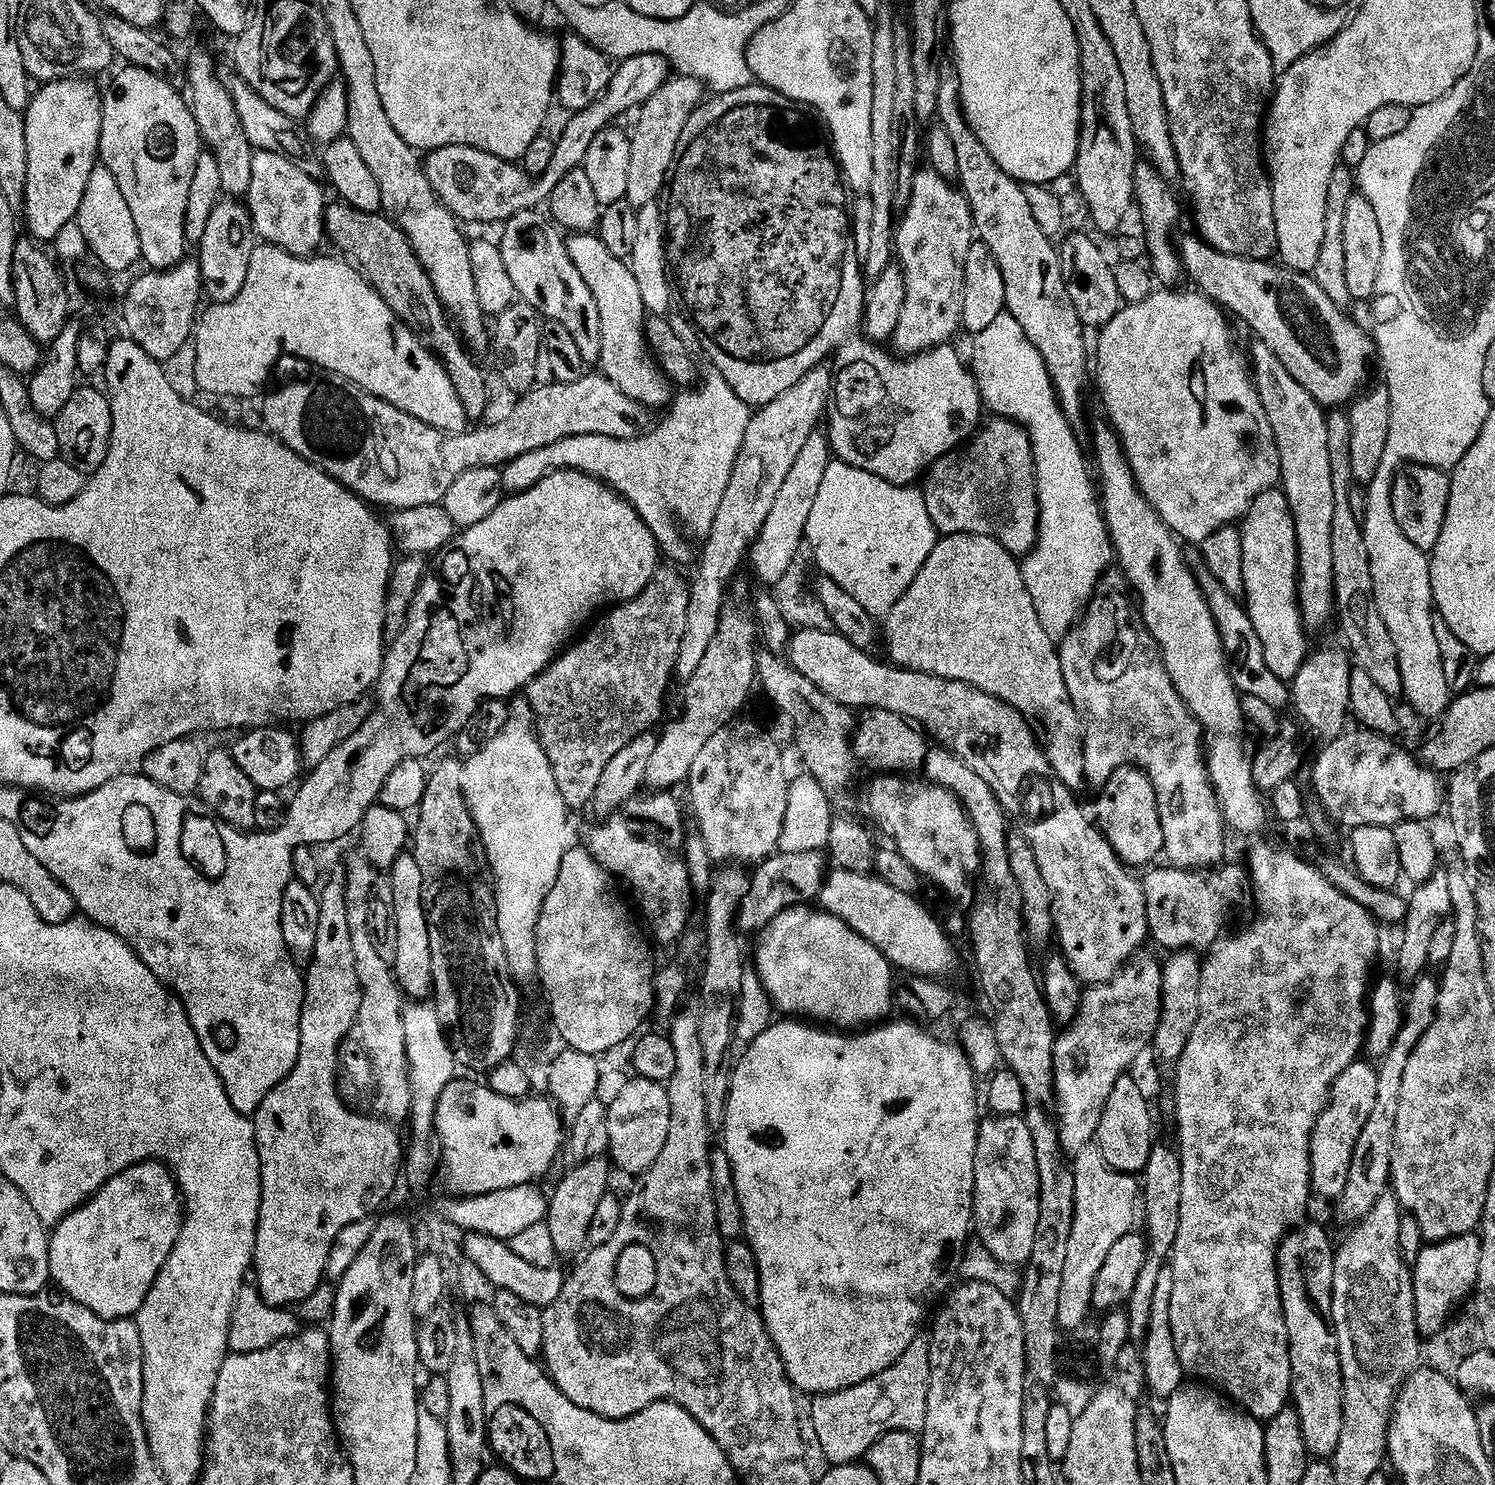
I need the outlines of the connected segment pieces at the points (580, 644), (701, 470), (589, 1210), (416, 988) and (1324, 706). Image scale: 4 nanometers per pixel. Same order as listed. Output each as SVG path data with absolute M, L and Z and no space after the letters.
M676 566L657 568L654 578L638 598L609 607L591 625L592 629L589 627L575 643L565 647L528 684L528 704L536 715L534 727L554 770L554 782L558 782L558 790L570 810L587 809L596 793L597 779L612 755L638 734L647 733L651 724L665 719L664 699L668 696L668 687L674 684L682 634L686 634L686 610L690 606L690 584L680 572L683 571Z
M715 370L703 373L702 383L691 390L684 390L675 397L674 403L667 409L664 421L660 425L649 427L639 436L629 438L603 437L601 434L575 435L574 438L564 438L540 450L524 454L522 458L514 459L501 469L503 490L507 495L516 495L532 489L538 481L550 473L560 471L575 471L593 476L607 484L617 496L624 497L638 510L642 522L650 526L650 534L654 534L656 544L661 553L668 556L673 565L695 565L698 560L697 545L692 545L684 537L680 524L685 524L697 538L710 534L710 526L714 526L714 518L718 518L718 506L722 506L722 498L726 495L726 486L730 486L730 474L734 464L738 462L738 454L742 450L742 438L746 438L746 426L750 426L754 412L738 394Z
M596 1156L593 1160L585 1160L572 1167L576 1168L570 1169L557 1182L556 1189L550 1192L546 1217L554 1241L554 1250L560 1258L576 1255L579 1257L589 1247L590 1221L594 1218L602 1198L609 1195L608 1179L611 1178L612 1172L614 1173L613 1165L604 1156Z
M403 854L387 873L392 902L392 930L396 934L396 962L394 971L400 991L409 1001L427 1001L433 995L432 955L430 954L430 930L426 922L426 910L422 902L422 866L415 856Z
M1343 647L1320 648L1309 655L1300 667L1290 688L1290 700L1300 711L1300 716L1321 736L1321 741L1331 742L1345 731L1344 723L1350 720L1350 680L1354 669L1349 653Z

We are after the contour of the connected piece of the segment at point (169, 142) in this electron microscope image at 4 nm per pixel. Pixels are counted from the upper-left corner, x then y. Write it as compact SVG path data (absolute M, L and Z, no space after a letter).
M124 66L124 69L117 74L109 86L108 92L103 93L102 107L102 130L100 131L100 155L99 163L110 170L110 174L114 174L114 178L118 181L118 187L122 189L122 198L126 198L126 202L130 206L130 214L134 214L134 226L138 226L138 242L140 243L140 254L143 263L152 270L163 270L172 268L176 264L182 263L189 255L190 245L186 238L186 201L190 198L190 185L194 182L194 166L198 166L198 158L202 151L202 141L200 131L192 117L192 109L179 96L181 94L163 75L156 75L146 71L146 69Z

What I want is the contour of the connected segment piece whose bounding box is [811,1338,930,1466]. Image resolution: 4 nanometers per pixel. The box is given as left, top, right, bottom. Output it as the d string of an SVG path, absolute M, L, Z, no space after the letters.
M927 1338L913 1339L912 1344L882 1374L870 1378L853 1388L817 1396L812 1404L812 1428L816 1431L816 1440L820 1443L820 1452L829 1461L829 1465L855 1464L863 1461L868 1452L886 1434L891 1432L923 1433L926 1426L926 1406L930 1394L930 1342Z

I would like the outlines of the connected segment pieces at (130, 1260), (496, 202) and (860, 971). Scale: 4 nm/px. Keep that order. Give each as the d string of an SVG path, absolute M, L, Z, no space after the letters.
M143 1160L140 1164L135 1164L132 1168L127 1168L122 1174L107 1180L102 1187L96 1191L96 1195L87 1204L80 1205L74 1209L67 1218L51 1229L48 1245L50 1246L50 1270L55 1287L65 1296L69 1296L74 1302L86 1306L96 1316L101 1316L103 1320L126 1320L135 1317L139 1312L142 1302L146 1302L146 1294L154 1286L162 1266L170 1258L170 1254L176 1248L176 1243L180 1237L180 1231L186 1219L186 1204L182 1199L182 1193L178 1187L178 1181L168 1168L167 1164L161 1164L159 1160Z
M638 54L629 60L619 61L615 65L610 86L603 96L569 119L572 121L555 141L556 149L549 169L540 176L529 176L519 163L503 160L489 152L467 146L431 149L423 161L424 173L438 199L465 225L499 225L507 222L519 212L530 212L547 205L548 199L554 194L554 186L558 186L558 182L562 182L566 174L583 165L590 150L590 142L598 138L600 131L609 127L615 121L612 120L615 116L620 116L631 108L639 109L669 79L670 65L658 54Z
M816 906L794 907L778 914L759 933L758 939L760 941L756 944L756 964L754 964L754 971L760 976L761 984L772 1002L773 1009L777 1013L784 1012L780 1014L788 1018L803 1018L808 1022L819 1022L821 1025L831 1026L836 1030L864 1030L869 1026L879 1025L881 1022L889 1019L888 1011L892 1008L893 965L890 963L888 957L882 955L873 944L866 942L866 938L862 938L849 924L842 922L842 918L838 918L834 914L823 911Z

